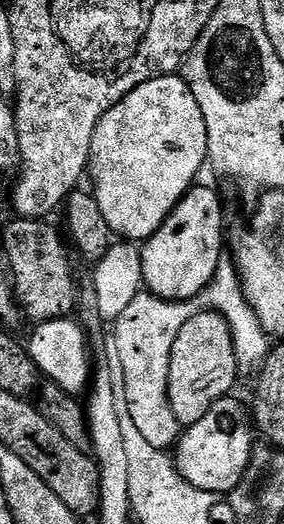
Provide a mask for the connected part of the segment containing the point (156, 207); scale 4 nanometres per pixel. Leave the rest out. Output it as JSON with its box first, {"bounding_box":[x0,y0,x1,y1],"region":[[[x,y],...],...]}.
{"bounding_box":[86,76,208,244],"region":[[[161,76],[152,78],[148,82],[142,83],[141,86],[135,86],[122,101],[114,104],[114,108],[110,108],[110,112],[106,112],[102,116],[102,120],[98,120],[98,128],[94,128],[92,147],[86,157],[88,159],[86,174],[89,179],[92,177],[91,193],[95,194],[98,200],[98,208],[102,208],[102,216],[106,216],[106,224],[110,224],[113,235],[117,239],[127,240],[133,244],[143,243],[158,232],[158,228],[168,219],[173,208],[192,189],[194,183],[199,179],[196,177],[199,176],[200,169],[206,166],[208,162],[208,137],[206,136],[206,120],[202,120],[202,108],[198,108],[198,100],[194,100],[194,96],[188,85],[184,83],[183,77]]]}

